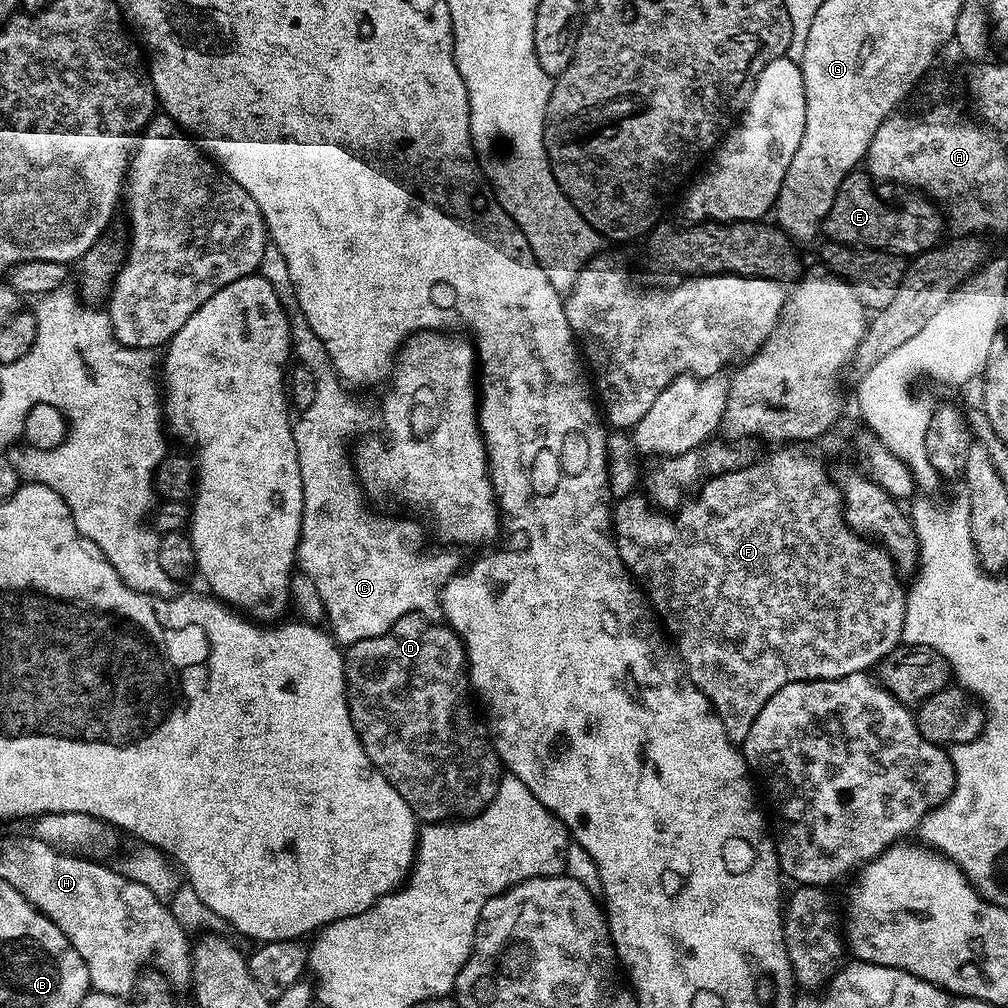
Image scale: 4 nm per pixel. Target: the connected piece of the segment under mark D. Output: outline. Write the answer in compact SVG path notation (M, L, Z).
M403 616L386 630L386 634L378 634L378 638L366 638L362 642L354 642L347 645L344 652L344 680L348 683L348 709L350 718L354 722L354 730L370 758L374 762L376 769L388 779L402 794L402 798L410 806L410 810L416 815L420 822L451 822L457 818L467 818L475 816L478 811L479 802L487 802L494 795L493 781L483 780L476 776L476 764L483 760L493 759L494 749L489 733L483 727L476 725L476 716L472 713L473 701L470 699L470 685L468 683L468 674L466 671L466 661L464 658L464 643L457 638L456 633L448 627L447 623L430 620L426 616Z

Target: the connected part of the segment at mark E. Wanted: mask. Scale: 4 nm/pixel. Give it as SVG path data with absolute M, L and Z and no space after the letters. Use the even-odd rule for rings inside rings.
M857 170L845 178L822 225L823 235L828 235L829 241L873 250L887 250L904 258L915 258L929 248L937 247L941 239L942 212L931 199L912 194L909 195L912 196L909 200L901 202L900 208L887 208L876 197L872 187L874 184L867 171Z

